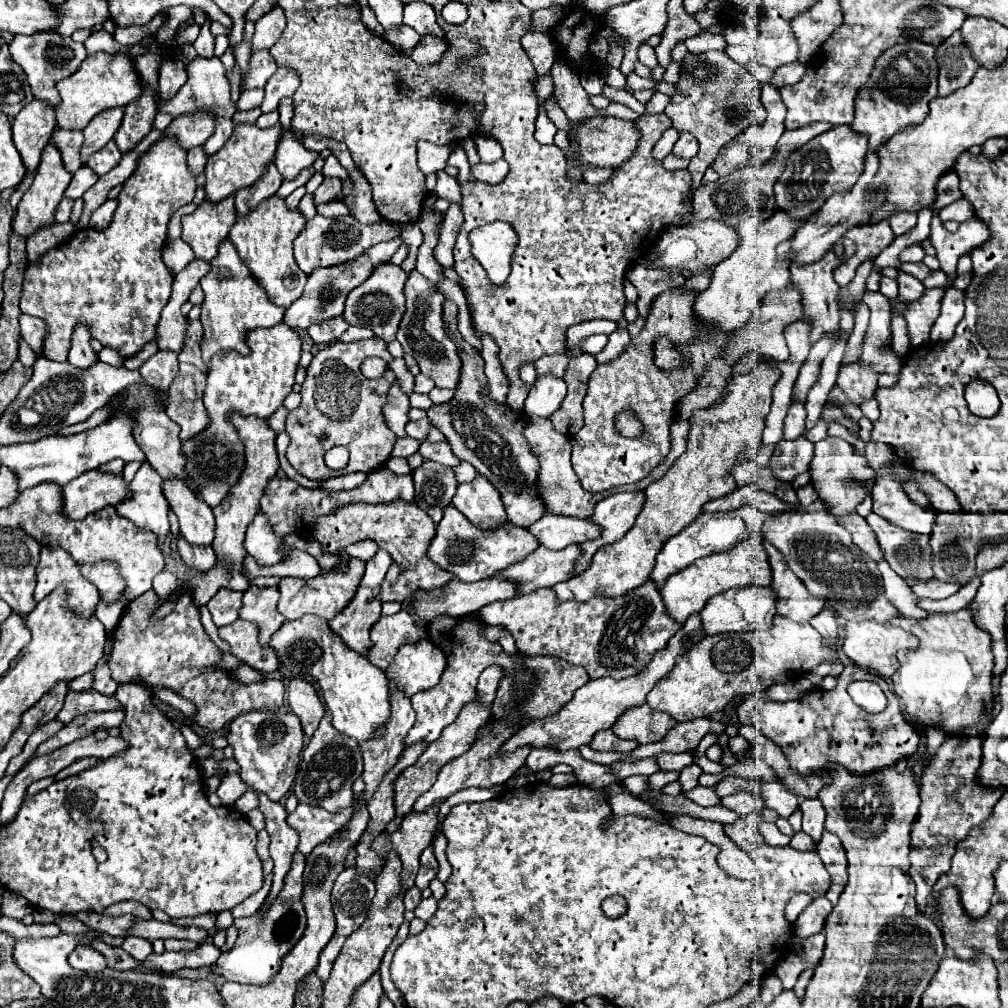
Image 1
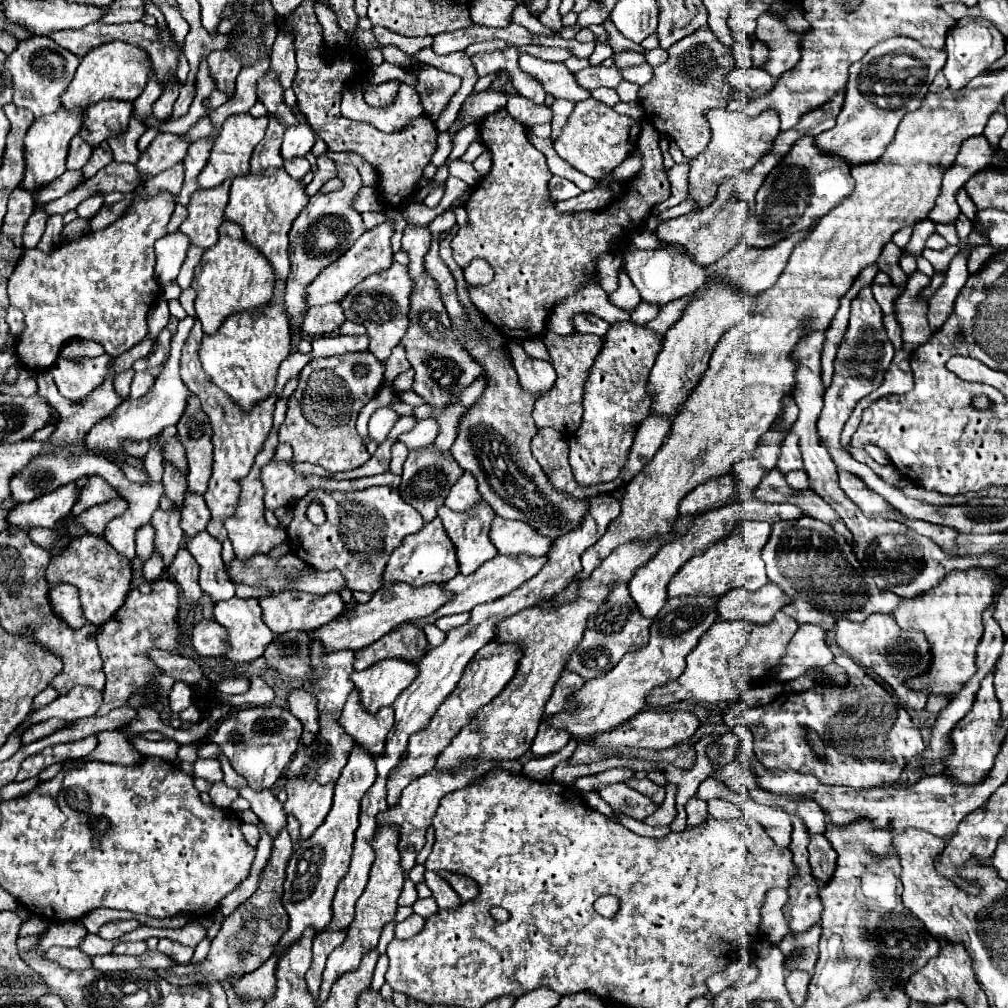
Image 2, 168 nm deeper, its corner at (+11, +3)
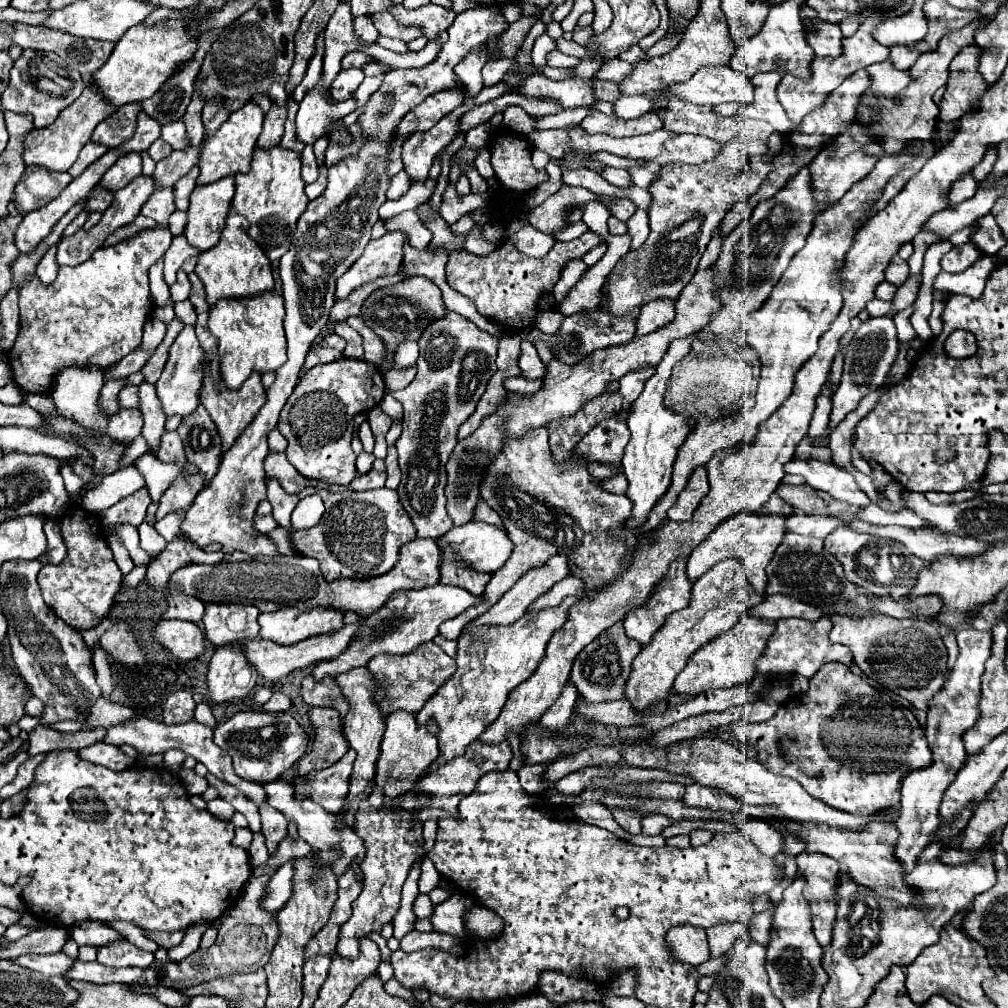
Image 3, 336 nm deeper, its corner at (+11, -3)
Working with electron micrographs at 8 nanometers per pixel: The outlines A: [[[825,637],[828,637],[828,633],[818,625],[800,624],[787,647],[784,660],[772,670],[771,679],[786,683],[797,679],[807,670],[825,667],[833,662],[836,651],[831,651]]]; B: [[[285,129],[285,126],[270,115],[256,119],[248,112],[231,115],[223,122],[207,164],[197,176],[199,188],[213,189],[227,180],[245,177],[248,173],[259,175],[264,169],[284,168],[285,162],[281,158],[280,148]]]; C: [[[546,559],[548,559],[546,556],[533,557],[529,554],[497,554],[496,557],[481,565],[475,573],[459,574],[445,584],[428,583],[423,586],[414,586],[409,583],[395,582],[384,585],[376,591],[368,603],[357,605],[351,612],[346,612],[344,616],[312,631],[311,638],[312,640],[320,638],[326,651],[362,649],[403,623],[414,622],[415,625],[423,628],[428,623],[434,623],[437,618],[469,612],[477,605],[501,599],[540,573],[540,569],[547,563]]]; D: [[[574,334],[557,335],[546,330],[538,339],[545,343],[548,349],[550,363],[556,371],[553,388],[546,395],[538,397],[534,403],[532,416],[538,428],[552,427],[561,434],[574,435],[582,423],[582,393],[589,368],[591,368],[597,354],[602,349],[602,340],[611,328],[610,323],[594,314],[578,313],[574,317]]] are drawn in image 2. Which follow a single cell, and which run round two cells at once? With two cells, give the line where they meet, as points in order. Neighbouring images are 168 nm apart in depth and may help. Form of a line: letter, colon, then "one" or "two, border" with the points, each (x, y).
A: one
B: two, border (269, 115), (264, 136), (251, 153), (249, 162), (250, 172)
C: two, border (444, 584), (453, 593), (453, 596), (430, 615), (413, 621)
D: two, border (575, 333), (597, 334), (602, 338)

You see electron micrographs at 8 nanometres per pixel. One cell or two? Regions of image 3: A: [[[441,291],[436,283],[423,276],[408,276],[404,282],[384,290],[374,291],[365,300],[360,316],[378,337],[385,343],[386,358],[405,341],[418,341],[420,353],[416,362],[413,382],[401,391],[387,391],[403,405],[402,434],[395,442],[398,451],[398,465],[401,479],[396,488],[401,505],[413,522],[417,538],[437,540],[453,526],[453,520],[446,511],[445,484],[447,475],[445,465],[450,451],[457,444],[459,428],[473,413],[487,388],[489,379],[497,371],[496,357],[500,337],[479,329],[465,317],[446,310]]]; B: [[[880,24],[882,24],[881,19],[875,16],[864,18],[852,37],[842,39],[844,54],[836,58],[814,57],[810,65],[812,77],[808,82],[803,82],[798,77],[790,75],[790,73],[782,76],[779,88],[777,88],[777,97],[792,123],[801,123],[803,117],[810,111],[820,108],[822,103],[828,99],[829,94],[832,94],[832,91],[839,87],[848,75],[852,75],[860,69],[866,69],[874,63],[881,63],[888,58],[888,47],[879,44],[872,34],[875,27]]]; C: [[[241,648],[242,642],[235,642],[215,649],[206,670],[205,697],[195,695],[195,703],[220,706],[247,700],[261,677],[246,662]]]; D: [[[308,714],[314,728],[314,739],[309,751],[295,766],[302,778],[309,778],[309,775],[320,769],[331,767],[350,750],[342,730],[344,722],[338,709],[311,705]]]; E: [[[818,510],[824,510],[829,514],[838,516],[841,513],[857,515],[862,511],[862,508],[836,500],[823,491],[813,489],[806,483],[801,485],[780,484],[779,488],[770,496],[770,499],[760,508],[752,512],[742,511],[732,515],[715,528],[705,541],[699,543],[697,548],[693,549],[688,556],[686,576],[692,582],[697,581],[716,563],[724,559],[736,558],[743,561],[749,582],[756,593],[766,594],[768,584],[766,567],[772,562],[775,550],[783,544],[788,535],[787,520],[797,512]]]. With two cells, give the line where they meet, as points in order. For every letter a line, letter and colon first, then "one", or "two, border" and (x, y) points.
A: two, border (446, 310), (444, 316), (434, 321), (418, 340)
B: one
C: one
D: one
E: two, border (774, 494), (776, 493), (785, 499), (797, 511)

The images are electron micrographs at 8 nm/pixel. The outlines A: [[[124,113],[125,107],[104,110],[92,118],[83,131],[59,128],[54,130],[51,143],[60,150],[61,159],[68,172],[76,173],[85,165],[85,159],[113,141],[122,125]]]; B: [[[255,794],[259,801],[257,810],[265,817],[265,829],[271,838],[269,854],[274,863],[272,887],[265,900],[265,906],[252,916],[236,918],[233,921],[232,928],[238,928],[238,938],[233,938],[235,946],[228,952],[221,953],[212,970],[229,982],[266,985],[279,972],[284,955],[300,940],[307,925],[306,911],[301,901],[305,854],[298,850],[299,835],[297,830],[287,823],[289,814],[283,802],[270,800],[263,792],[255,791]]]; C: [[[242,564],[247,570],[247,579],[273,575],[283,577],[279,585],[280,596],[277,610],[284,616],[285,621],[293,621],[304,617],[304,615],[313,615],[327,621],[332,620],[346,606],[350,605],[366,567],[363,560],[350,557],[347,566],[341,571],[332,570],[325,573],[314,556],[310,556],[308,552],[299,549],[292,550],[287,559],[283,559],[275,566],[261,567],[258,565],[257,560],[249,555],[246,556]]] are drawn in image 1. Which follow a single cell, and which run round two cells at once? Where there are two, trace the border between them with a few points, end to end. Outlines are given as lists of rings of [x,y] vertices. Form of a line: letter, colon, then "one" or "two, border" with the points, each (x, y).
A: two, border (83, 131), (84, 138), (80, 154), (84, 159)
B: two, border (298, 850), (291, 857), (290, 867), (283, 877), (282, 887), (275, 898), (265, 906)
C: two, border (322, 572), (311, 578), (298, 576), (283, 577)

